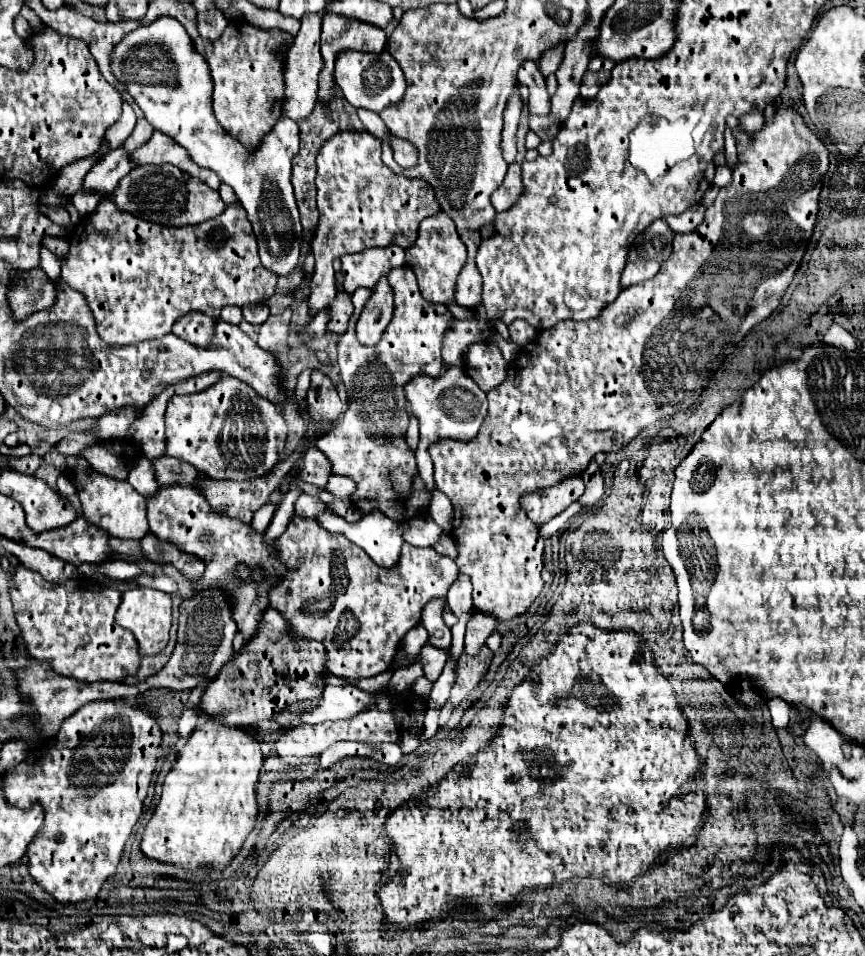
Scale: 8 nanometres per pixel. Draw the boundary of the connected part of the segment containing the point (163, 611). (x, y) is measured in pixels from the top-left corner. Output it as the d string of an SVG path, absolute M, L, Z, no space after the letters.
M136 587L122 593L122 601L116 609L116 621L120 627L126 627L134 633L138 641L138 653L142 657L150 657L160 653L168 643L168 631L172 625L172 599L164 591Z

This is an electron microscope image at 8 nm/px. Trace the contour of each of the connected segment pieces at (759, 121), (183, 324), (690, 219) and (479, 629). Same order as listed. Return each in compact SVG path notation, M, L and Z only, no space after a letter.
M750 113L750 115L744 115L740 117L740 127L746 135L752 135L754 131L762 129L764 127L764 117L762 113Z
M186 313L174 323L172 333L192 345L208 347L210 341L214 339L214 325L216 325L216 319L204 313Z
M694 205L682 215L668 215L666 223L674 233L690 233L704 221L704 211L706 211L704 205Z
M474 609L468 625L466 625L466 653L476 655L478 649L486 643L488 635L494 633L498 625L498 617L480 609Z

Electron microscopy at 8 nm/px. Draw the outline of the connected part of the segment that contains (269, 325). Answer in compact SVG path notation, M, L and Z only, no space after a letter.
M284 311L280 315L270 315L262 325L260 325L260 337L258 345L266 351L284 351L290 349L286 345L290 337L290 311Z

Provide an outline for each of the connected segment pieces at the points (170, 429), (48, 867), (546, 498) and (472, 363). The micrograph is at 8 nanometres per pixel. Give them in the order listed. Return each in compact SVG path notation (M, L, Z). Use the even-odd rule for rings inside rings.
M222 377L212 387L192 393L192 395L174 395L166 409L166 457L174 457L194 465L200 473L218 481L250 481L266 475L278 461L284 451L288 437L288 425L278 413L278 407L268 399L254 393L250 385L234 377Z
M114 699L114 701L90 701L90 705L82 705L82 709L78 709L78 713L72 713L70 717L66 717L66 721L62 721L62 729L58 731L58 737L54 737L52 741L46 741L44 745L38 747L38 751L34 753L34 765L18 765L12 773L6 771L4 773L4 793L8 803L12 803L14 807L20 809L28 809L34 801L38 801L44 807L46 819L42 825L42 831L38 831L38 835L34 837L34 841L28 845L28 863L30 863L30 875L42 885L44 891L48 891L56 901L60 903L76 903L76 901L86 901L86 899L96 899L102 883L114 875L116 865L122 857L124 851L124 843L132 833L132 827L136 823L136 819L142 813L142 801L146 799L150 781L152 781L152 773L156 769L158 757L160 757L160 741L162 741L162 731L158 725L158 715L152 709L142 709L136 703L128 703L124 699Z
M578 475L578 477L566 477L566 481L560 481L558 485L552 485L542 493L524 493L520 501L526 515L536 525L542 525L552 517L556 517L558 513L562 513L582 493L584 493L584 481Z
M474 343L466 351L464 369L482 391L498 387L506 377L506 367L508 363L504 361L500 349L492 343Z

